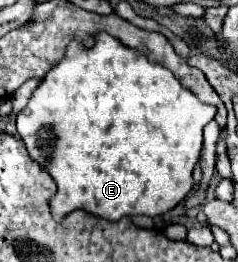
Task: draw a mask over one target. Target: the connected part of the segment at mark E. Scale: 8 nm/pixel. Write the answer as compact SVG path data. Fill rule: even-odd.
M98 32L94 34L94 44L90 48L86 48L82 44L80 38L74 38L64 56L46 72L46 76L42 78L42 82L38 84L38 88L34 90L32 98L28 100L26 108L18 114L16 118L16 126L18 126L18 134L26 144L26 150L30 152L30 158L40 164L56 182L58 192L56 196L50 200L50 210L54 214L56 220L60 220L62 216L66 216L68 212L76 210L76 208L84 208L90 214L98 214L104 220L116 222L122 216L136 216L136 214L144 214L144 216L160 216L164 212L168 212L170 208L174 208L190 190L192 190L192 170L198 164L200 158L200 150L202 150L202 128L214 118L214 106L208 106L204 102L200 102L192 92L188 92L188 88L182 86L182 82L162 64L150 62L146 60L148 56L144 56L142 52L124 46L120 40L116 40L114 36L106 34L106 32Z

